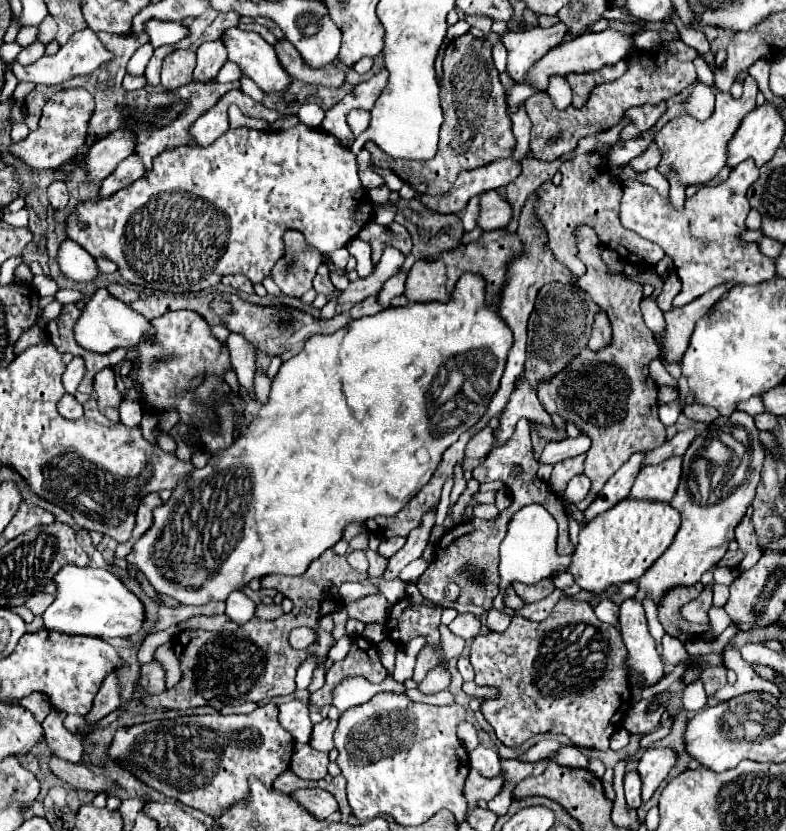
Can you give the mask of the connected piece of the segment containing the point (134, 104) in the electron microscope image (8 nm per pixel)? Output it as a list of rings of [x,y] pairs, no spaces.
[[[145,32],[139,34],[127,34],[127,36],[111,36],[111,34],[103,34],[103,42],[107,46],[107,50],[111,50],[115,56],[109,64],[103,64],[101,68],[97,68],[93,74],[89,76],[81,76],[81,78],[73,78],[67,80],[59,86],[45,86],[45,84],[37,84],[29,96],[25,98],[25,110],[29,112],[29,116],[25,118],[25,124],[35,130],[37,128],[37,120],[41,118],[41,108],[43,104],[57,92],[63,88],[87,88],[93,96],[95,96],[95,112],[89,120],[89,134],[87,134],[87,142],[83,146],[83,150],[79,150],[79,154],[75,158],[71,158],[71,162],[67,162],[67,166],[59,166],[59,170],[63,172],[73,172],[77,162],[87,154],[89,146],[95,140],[105,138],[107,134],[115,132],[115,130],[131,130],[135,134],[135,154],[139,154],[139,158],[143,158],[143,166],[145,166],[145,174],[147,176],[151,172],[151,160],[155,156],[159,156],[163,150],[173,150],[175,146],[195,146],[195,142],[191,140],[191,136],[187,136],[189,126],[201,116],[205,114],[225,92],[239,88],[239,82],[233,84],[219,84],[219,82],[207,82],[207,84],[189,84],[189,86],[181,86],[175,88],[167,94],[155,94],[149,96],[147,92],[125,92],[121,86],[121,80],[125,76],[125,66],[127,60],[133,56],[133,52],[137,50],[135,46],[149,42]]]

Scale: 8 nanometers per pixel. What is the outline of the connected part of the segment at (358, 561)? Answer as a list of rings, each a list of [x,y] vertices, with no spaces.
[[[356,550],[347,555],[348,563],[360,572],[367,572],[369,564],[363,551]]]

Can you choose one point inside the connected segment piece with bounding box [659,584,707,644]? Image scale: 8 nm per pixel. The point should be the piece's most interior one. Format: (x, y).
(670, 616)

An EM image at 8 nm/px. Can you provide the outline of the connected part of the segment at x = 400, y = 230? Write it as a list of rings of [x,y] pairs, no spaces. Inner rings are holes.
[[[369,222],[361,230],[361,240],[365,240],[371,246],[371,250],[373,250],[373,264],[379,262],[379,258],[381,258],[381,254],[383,254],[383,250],[387,246],[393,246],[393,248],[401,250],[405,256],[411,250],[411,236],[409,236],[409,232],[397,222],[391,222],[389,226],[379,226],[375,222]]]

